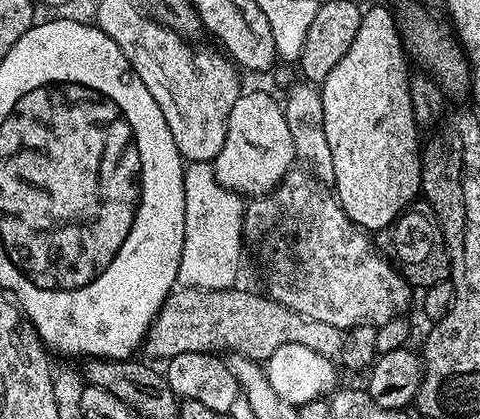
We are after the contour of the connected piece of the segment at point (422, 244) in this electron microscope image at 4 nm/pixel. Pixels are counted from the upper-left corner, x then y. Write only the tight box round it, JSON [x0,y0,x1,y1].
[375,210,449,289]

